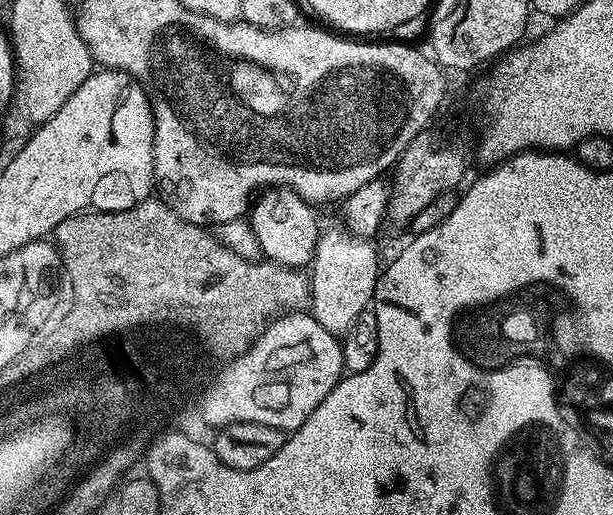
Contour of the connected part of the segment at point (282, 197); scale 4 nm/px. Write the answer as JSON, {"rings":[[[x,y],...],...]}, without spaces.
{"rings":[[[271,186],[265,189],[257,200],[258,205],[249,209],[248,223],[256,234],[259,253],[275,264],[305,269],[314,259],[316,242],[320,235],[320,223],[318,224],[317,218],[314,217],[315,209],[290,188]]]}

